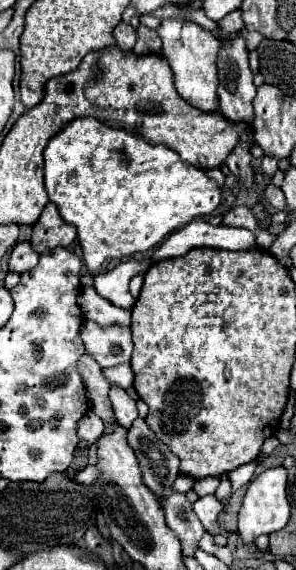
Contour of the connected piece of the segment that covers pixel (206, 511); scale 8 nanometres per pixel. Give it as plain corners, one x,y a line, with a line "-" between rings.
206,495
206,497
200,497
196,503
194,503
194,511
198,513
198,519
204,523
204,527
208,527
208,531
214,531
214,533
226,533
226,529
218,529
214,523
216,523
216,517
218,513
222,511
222,505
220,501
214,497
214,495

